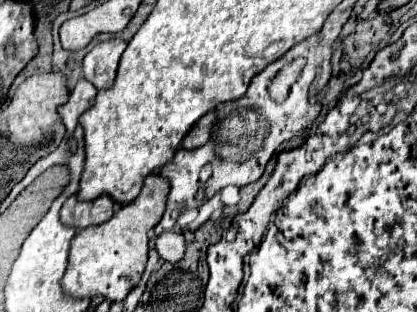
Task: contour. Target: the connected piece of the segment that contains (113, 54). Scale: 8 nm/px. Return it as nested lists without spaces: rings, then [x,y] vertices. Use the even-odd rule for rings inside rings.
[[[109,39],[97,43],[83,59],[83,77],[97,89],[107,89],[115,81],[119,59],[127,43],[123,39]]]

